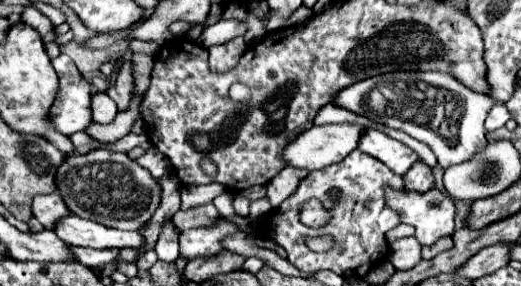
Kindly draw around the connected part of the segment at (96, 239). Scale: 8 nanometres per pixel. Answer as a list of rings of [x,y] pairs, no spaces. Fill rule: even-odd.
[[[68,215],[68,219],[56,225],[56,235],[70,245],[90,247],[90,249],[126,249],[142,245],[142,235],[136,231],[120,231],[108,229],[104,225],[96,225],[94,221],[84,221],[82,217]]]

